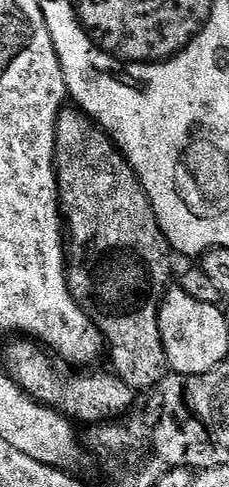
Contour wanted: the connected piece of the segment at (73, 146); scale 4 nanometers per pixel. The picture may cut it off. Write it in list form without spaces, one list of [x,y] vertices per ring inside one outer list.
[[[66,106],[57,115],[57,125],[55,126],[55,166],[57,167],[57,194],[61,197],[61,214],[67,229],[67,267],[65,273],[69,279],[71,294],[75,298],[75,302],[79,302],[79,306],[91,318],[91,322],[100,330],[101,337],[104,338],[107,345],[107,360],[109,356],[110,362],[113,363],[111,365],[112,371],[116,376],[123,382],[127,382],[127,386],[131,386],[134,394],[148,394],[160,389],[161,383],[171,375],[171,369],[169,359],[167,358],[167,350],[161,341],[159,310],[161,309],[161,304],[165,301],[165,293],[171,287],[169,279],[173,276],[173,260],[175,261],[175,256],[170,249],[167,238],[163,234],[163,230],[159,226],[159,222],[155,218],[155,210],[151,206],[151,202],[147,198],[139,178],[135,174],[135,170],[125,161],[125,156],[120,148],[114,144],[113,139],[91,117],[86,116],[76,106]]]

